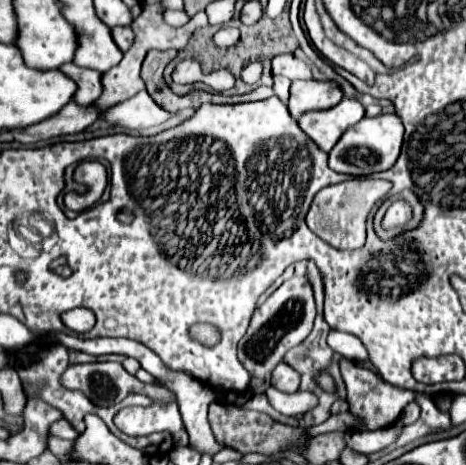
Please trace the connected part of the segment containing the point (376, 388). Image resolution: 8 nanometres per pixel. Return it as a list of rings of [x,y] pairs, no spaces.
[[[344,359],[344,361],[340,363],[340,369],[342,369],[342,379],[344,379],[344,383],[346,383],[346,389],[348,389],[348,405],[350,405],[350,411],[366,423],[368,431],[390,427],[394,421],[400,419],[402,409],[404,409],[410,401],[414,401],[414,393],[412,393],[412,391],[394,387],[394,385],[382,381],[380,377],[376,377],[370,369],[366,369],[366,367],[360,365],[360,363],[354,363],[354,361]]]

